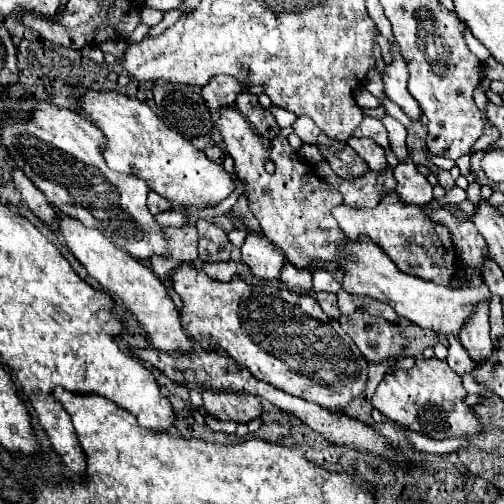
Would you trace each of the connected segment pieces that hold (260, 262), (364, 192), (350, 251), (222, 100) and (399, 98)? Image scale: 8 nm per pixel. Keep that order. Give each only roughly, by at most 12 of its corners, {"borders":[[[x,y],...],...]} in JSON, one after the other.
{"borders":[[[248,233],[242,261],[252,275],[278,281],[284,255],[264,237]],[[392,169],[346,181],[332,175],[332,187],[354,209],[376,207],[394,191]],[[346,241],[344,289],[400,317],[456,335],[480,301],[408,273],[372,241]],[[220,75],[202,89],[206,107],[232,107],[242,85]],[[398,47],[384,69],[384,95],[410,119],[422,117],[418,101],[406,89],[406,63]]]}

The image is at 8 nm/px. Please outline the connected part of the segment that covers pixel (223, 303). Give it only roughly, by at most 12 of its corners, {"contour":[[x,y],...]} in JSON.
{"contour":[[210,279],[172,287],[202,349],[338,411],[368,361],[310,295]]}

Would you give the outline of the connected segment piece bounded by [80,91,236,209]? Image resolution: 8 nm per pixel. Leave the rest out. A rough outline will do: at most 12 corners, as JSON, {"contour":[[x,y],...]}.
{"contour":[[90,91],[80,107],[104,159],[172,207],[210,209],[236,189],[146,103]]}

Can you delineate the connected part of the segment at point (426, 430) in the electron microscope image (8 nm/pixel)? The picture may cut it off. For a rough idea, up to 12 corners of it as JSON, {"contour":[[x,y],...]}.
{"contour":[[422,353],[386,375],[372,405],[450,439],[480,433],[462,379]]}

